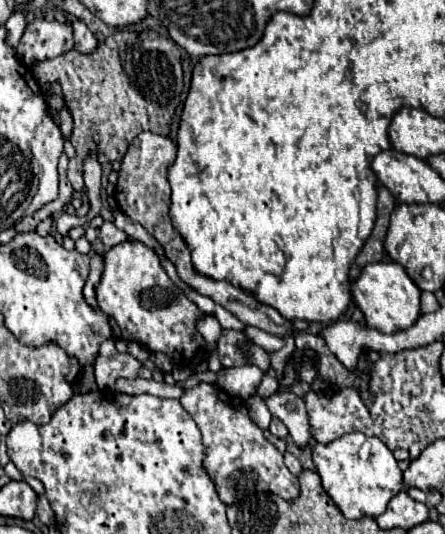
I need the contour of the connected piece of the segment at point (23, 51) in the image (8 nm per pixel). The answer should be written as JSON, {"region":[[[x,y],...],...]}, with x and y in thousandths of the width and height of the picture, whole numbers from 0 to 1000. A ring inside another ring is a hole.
{"region":[[[76,36],[54,66],[49,66],[49,77],[40,81],[36,88],[36,99],[45,107],[45,114],[54,122],[70,122],[70,107],[85,107],[85,114],[99,114],[99,110],[121,110],[121,107],[135,107],[144,99],[153,99],[157,92],[166,88],[162,81],[162,51],[153,43],[130,43],[130,39],[103,39],[103,36]]]}

